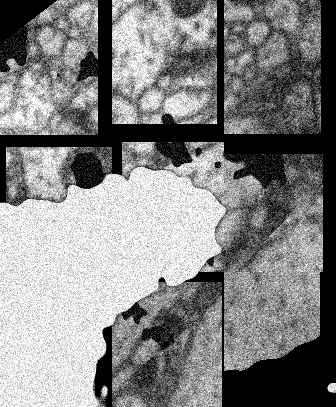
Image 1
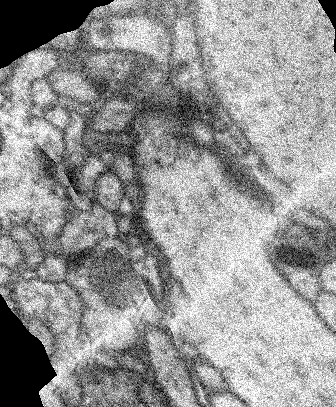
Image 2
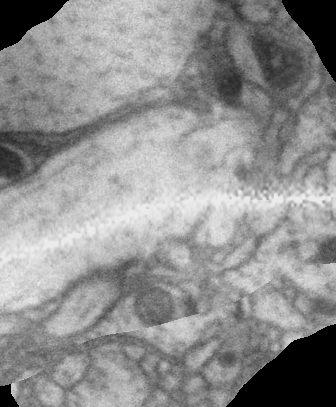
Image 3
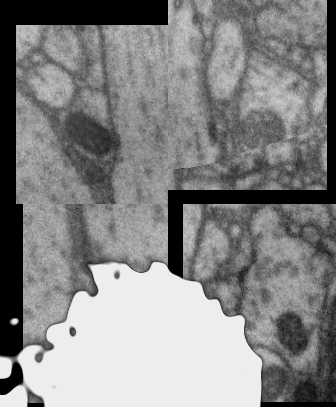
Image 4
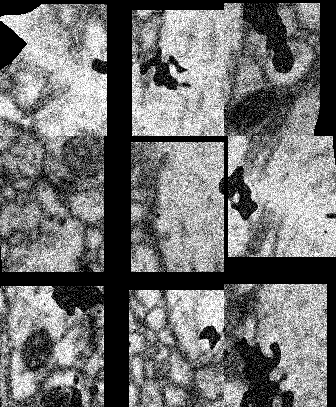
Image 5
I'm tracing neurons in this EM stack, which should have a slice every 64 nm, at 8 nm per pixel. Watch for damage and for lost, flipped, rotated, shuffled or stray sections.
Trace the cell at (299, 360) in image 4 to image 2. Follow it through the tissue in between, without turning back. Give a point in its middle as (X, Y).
(6, 147)

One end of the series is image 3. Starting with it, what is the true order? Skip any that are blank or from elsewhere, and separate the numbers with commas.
3, 4, 5, 1, 2

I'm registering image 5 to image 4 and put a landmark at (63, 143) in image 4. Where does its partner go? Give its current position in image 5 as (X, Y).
(281, 119)

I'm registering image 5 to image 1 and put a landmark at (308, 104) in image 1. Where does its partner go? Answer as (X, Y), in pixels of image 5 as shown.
(213, 393)

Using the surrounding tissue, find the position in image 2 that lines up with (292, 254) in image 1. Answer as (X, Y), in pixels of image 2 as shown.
(232, 66)

